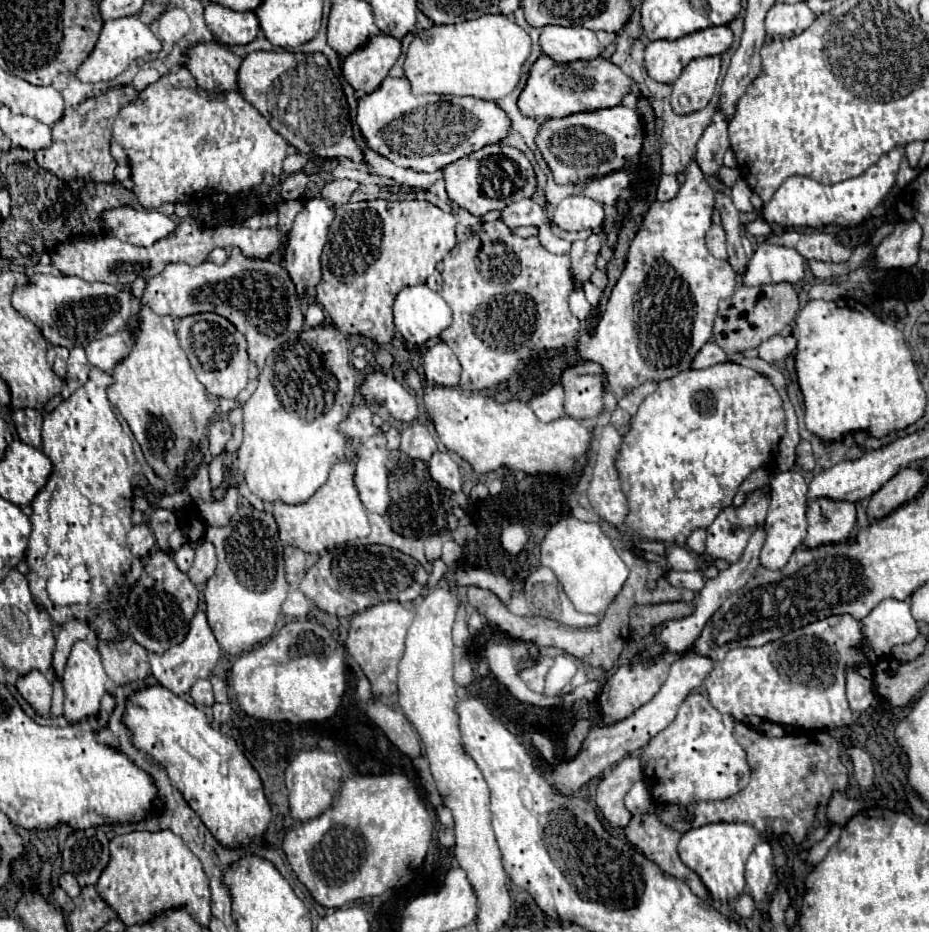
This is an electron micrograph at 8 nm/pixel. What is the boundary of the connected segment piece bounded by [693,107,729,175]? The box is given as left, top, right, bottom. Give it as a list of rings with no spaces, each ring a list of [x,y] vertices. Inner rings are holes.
[[[717,107],[711,119],[711,125],[703,131],[693,161],[701,167],[705,175],[717,175],[717,169],[723,163],[723,153],[729,149],[727,137],[727,115]]]

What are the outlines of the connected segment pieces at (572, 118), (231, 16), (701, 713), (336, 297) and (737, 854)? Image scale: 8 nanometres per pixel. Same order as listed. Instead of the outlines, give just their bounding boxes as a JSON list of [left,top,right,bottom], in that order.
[[535,105,643,185],[205,3,259,45],[641,693,749,805],[317,200,455,345],[679,823,761,903]]

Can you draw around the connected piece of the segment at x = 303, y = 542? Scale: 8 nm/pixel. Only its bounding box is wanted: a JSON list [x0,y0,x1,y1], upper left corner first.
[273,461,369,553]

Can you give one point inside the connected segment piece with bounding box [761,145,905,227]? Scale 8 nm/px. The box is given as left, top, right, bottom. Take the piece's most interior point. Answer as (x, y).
(800, 201)

